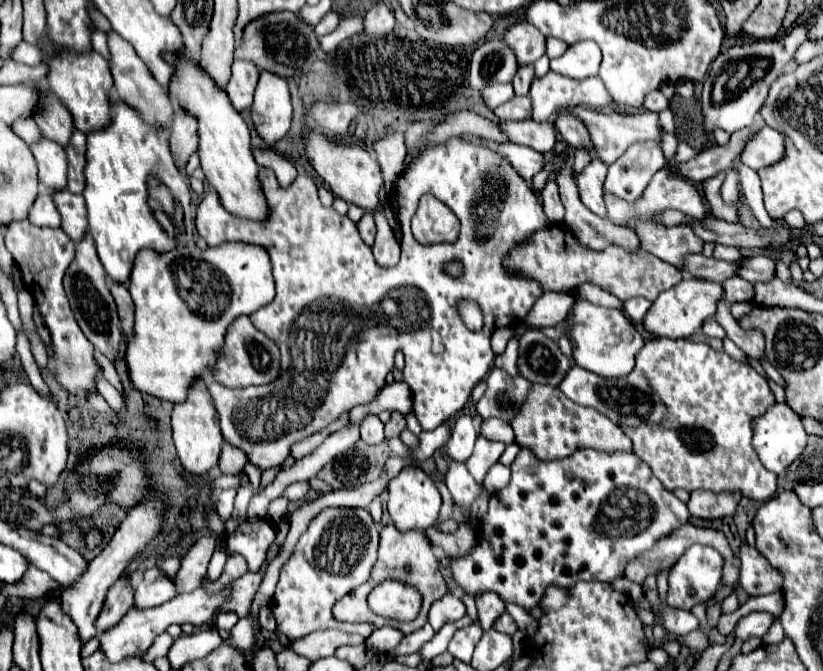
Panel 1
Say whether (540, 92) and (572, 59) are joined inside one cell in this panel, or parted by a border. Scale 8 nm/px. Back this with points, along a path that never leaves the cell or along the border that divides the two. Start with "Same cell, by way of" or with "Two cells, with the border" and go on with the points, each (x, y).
Two cells, with the border (550, 70), (555, 71), (559, 75), (569, 77), (569, 79), (575, 79), (575, 81), (598, 76)

